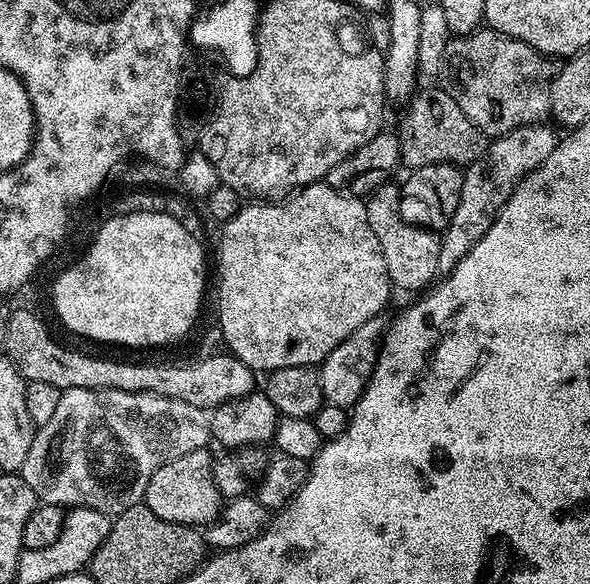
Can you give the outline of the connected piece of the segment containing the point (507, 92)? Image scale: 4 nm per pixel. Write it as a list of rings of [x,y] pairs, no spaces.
[[[480,27],[465,37],[452,36],[447,42],[443,59],[438,66],[443,76],[442,88],[465,111],[469,123],[477,127],[488,138],[504,137],[509,131],[526,125],[538,125],[550,114],[550,85],[557,72],[552,58],[538,53],[533,47],[512,37],[505,37],[490,27]]]

